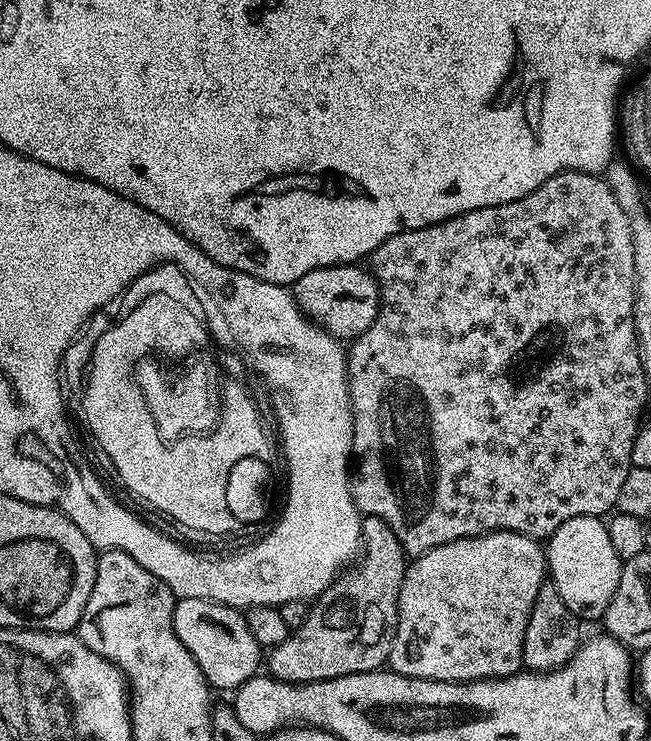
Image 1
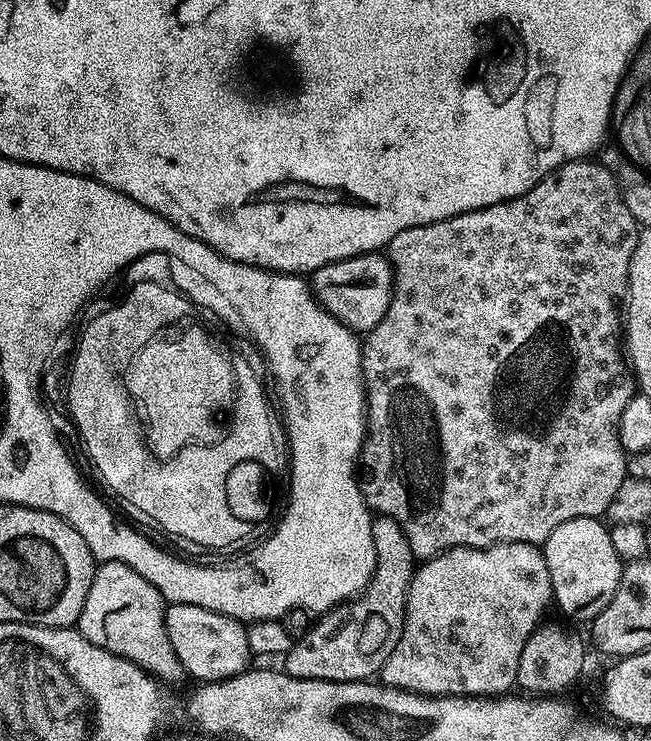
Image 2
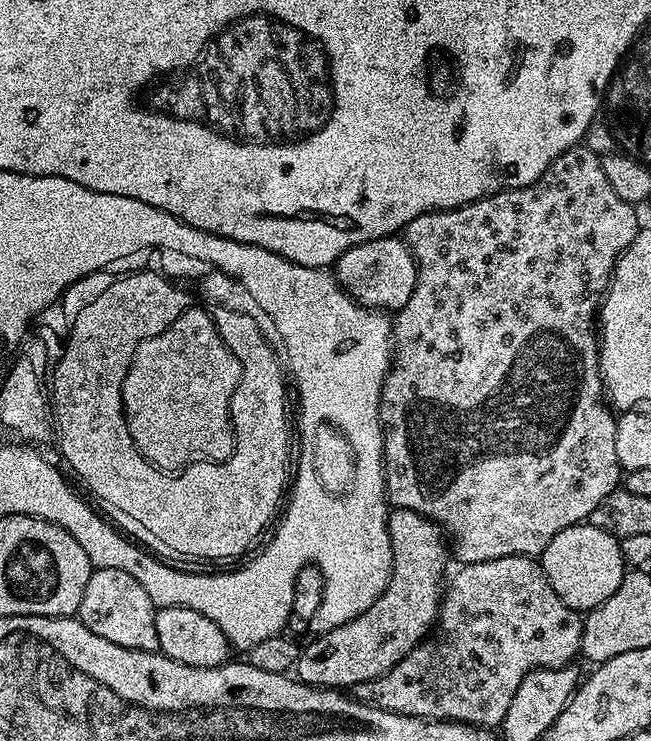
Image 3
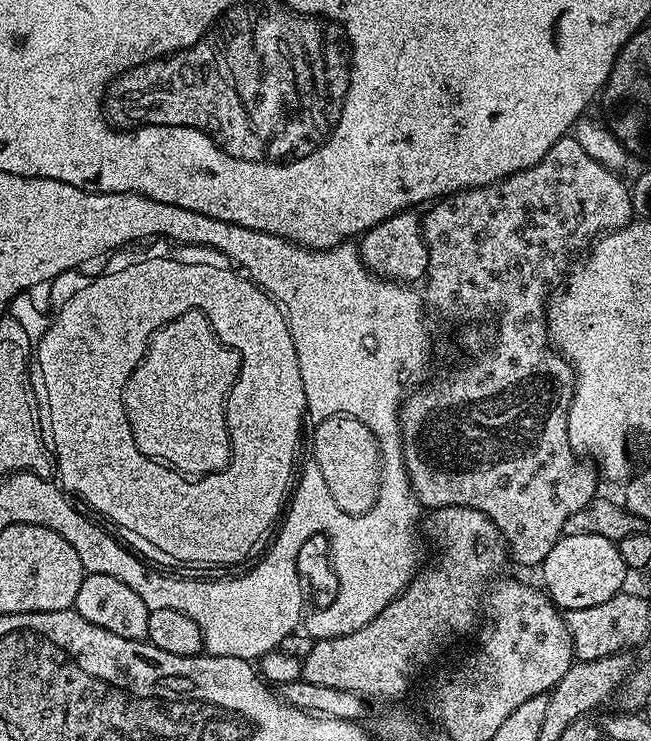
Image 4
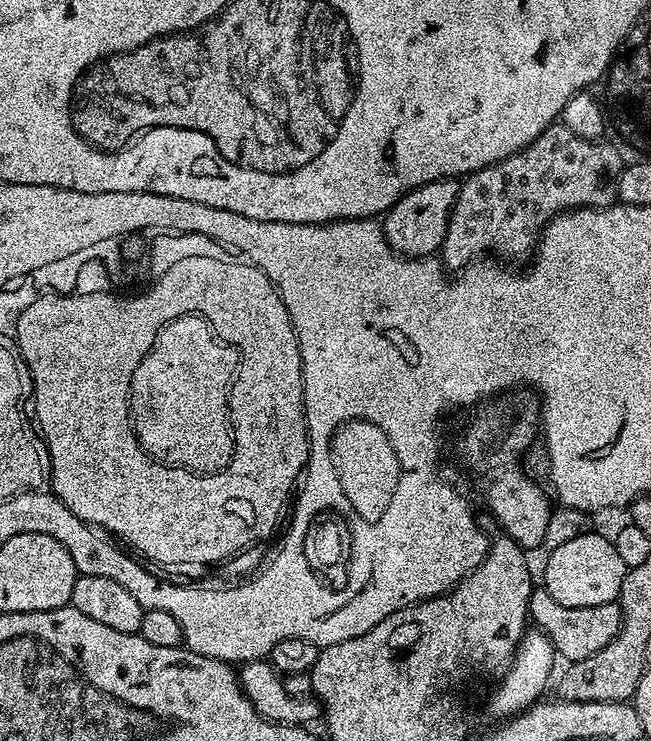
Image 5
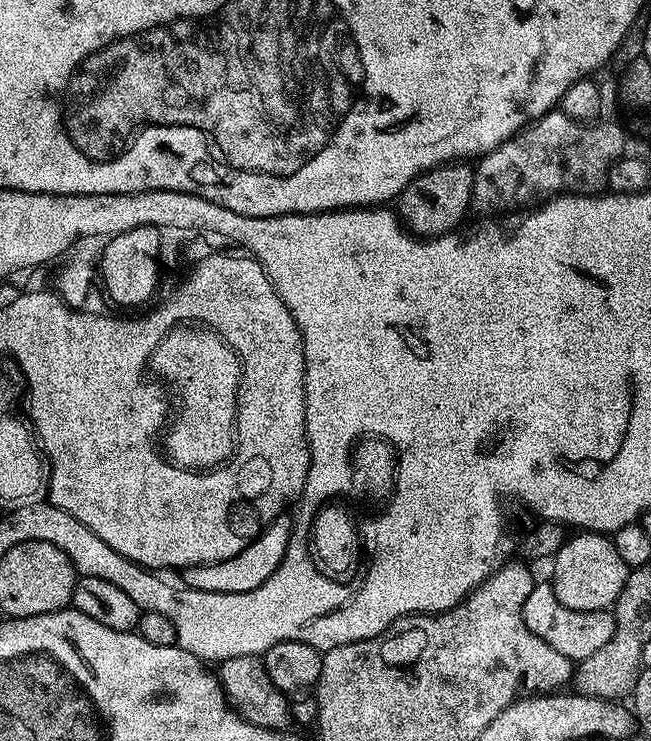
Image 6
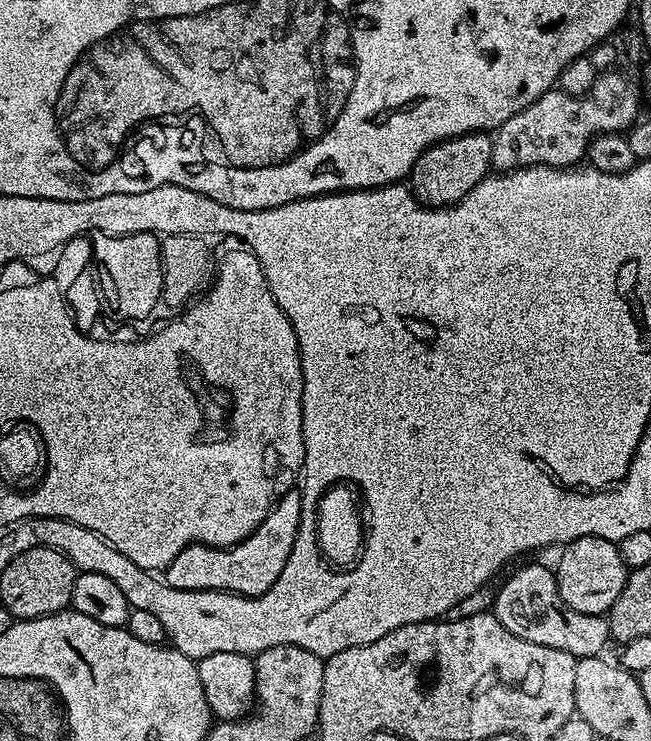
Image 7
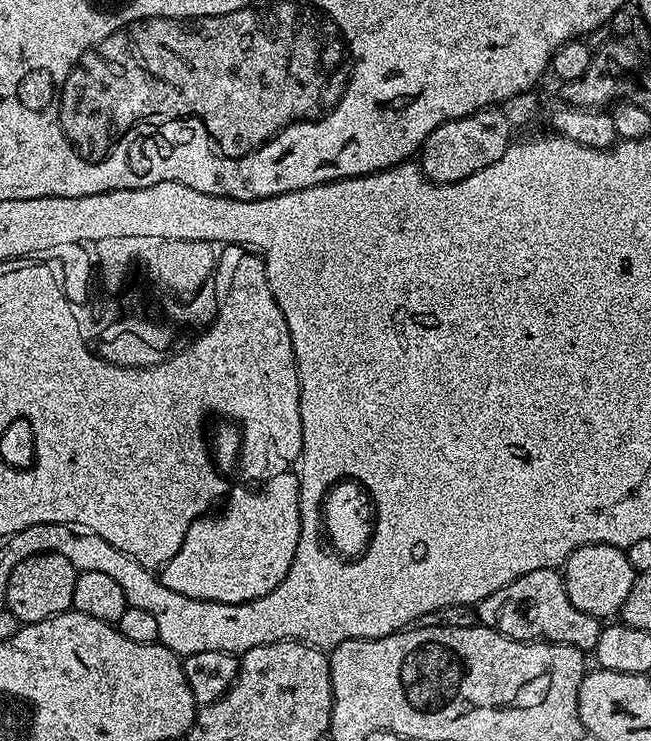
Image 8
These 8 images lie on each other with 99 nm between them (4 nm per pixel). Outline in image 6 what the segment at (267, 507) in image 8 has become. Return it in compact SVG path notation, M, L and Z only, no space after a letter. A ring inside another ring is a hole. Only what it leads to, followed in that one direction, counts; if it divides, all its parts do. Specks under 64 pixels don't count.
M286 514L276 516L234 558L216 564L192 565L183 569L181 583L190 589L206 590L208 593L246 593L264 584L285 557L286 546L292 536L293 519Z

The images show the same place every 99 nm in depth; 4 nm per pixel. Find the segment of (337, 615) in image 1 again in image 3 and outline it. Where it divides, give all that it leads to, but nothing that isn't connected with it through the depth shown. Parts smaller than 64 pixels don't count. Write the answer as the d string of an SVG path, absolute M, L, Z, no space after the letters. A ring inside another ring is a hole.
M392 508L388 513L388 534L390 536L390 550L392 551L392 573L388 579L386 590L382 590L382 594L378 598L378 602L374 602L374 606L370 606L370 610L366 610L362 614L358 614L358 618L354 618L350 622L346 622L342 626L338 626L329 632L321 632L308 645L304 644L299 660L294 667L295 679L299 680L301 684L310 684L322 688L335 688L337 690L347 689L349 686L357 684L358 682L366 682L373 680L379 676L383 676L385 672L389 672L395 664L397 664L402 657L410 654L410 650L415 648L421 640L425 639L431 633L435 623L436 617L440 614L440 597L442 595L442 585L446 580L446 571L444 572L444 563L450 560L450 552L446 547L445 537L442 535L441 529L432 521L427 520L424 516L414 514L414 510L406 510L405 508Z

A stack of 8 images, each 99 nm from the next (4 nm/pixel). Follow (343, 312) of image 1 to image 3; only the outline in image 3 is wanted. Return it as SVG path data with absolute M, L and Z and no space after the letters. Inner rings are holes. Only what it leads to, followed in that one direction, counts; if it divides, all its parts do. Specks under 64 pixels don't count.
M399 235L374 238L346 250L336 259L334 275L340 287L364 307L373 310L398 310L410 302L416 281L416 263L412 251Z

